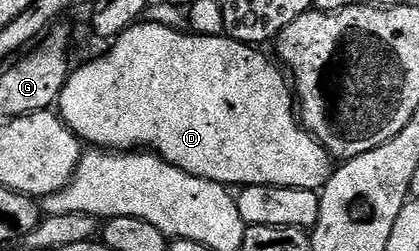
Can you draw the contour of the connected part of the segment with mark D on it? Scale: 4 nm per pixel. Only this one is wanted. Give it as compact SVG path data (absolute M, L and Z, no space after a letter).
M144 19L131 25L125 33L120 34L111 42L108 53L88 61L71 70L68 82L62 87L58 102L58 113L65 125L80 138L81 142L92 147L110 149L113 151L148 150L159 155L174 167L186 171L195 177L210 179L219 185L243 187L246 185L277 185L278 187L294 187L295 189L323 190L329 177L332 176L334 158L315 137L308 134L307 129L300 124L297 110L294 108L294 89L286 76L285 70L275 60L264 54L257 46L235 41L233 37L221 35L204 37L191 31L171 29L157 22Z

